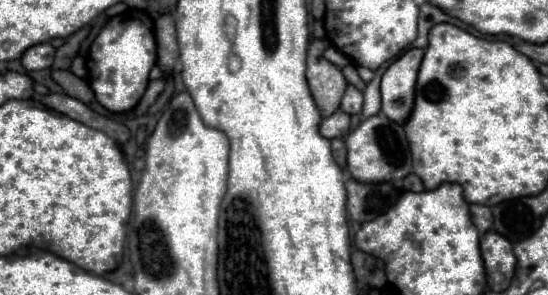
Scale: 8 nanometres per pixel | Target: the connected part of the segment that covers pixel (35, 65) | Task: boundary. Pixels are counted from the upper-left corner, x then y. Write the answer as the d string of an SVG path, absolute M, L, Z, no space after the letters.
M38 44L32 46L30 50L26 50L26 54L22 56L22 66L32 72L32 70L44 70L50 68L54 62L54 46L52 44Z

